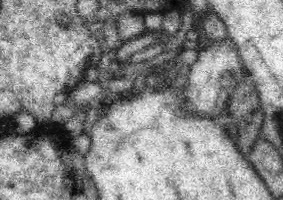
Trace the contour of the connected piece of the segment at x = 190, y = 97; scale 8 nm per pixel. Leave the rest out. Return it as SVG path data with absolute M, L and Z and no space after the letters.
M229 38L211 42L210 46L202 49L195 62L191 64L188 80L183 87L183 104L196 116L216 117L222 114L232 91L246 76L236 45Z

